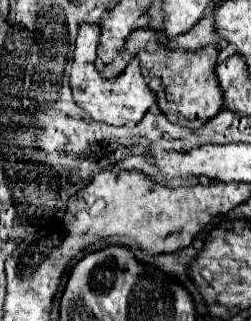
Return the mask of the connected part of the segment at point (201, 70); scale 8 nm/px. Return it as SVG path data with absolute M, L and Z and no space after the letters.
M143 27L127 37L123 49L135 53L141 75L145 77L149 89L155 93L159 109L171 123L189 129L199 129L205 125L207 119L215 117L221 111L223 93L219 93L219 83L215 81L217 49L213 45L201 51L169 51L157 43L155 33L149 27Z

